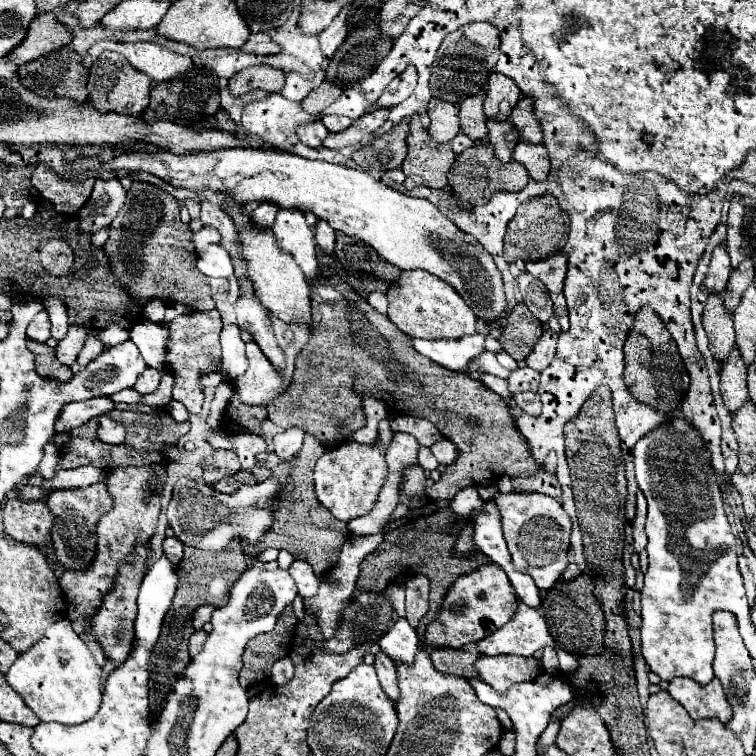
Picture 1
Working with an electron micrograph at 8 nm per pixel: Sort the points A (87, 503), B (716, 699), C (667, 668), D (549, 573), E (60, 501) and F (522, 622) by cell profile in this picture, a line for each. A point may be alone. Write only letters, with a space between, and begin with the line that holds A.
A E
B
C
D
F

